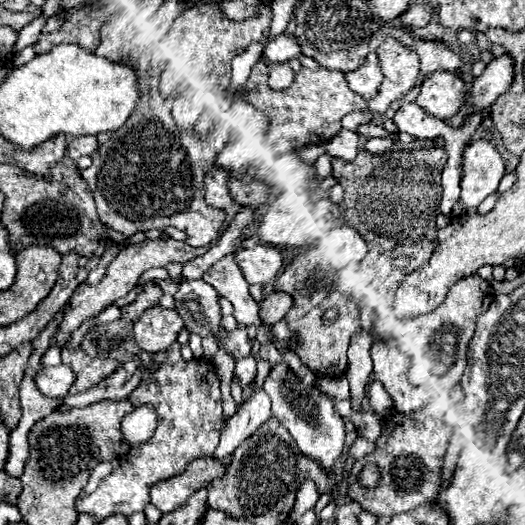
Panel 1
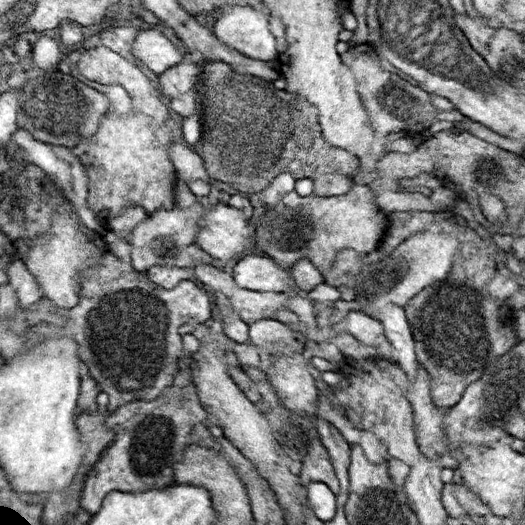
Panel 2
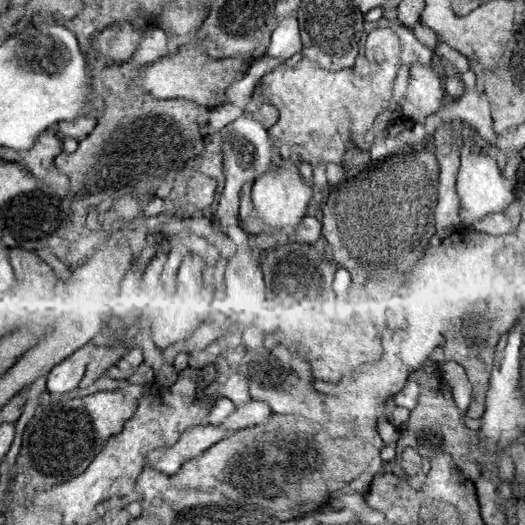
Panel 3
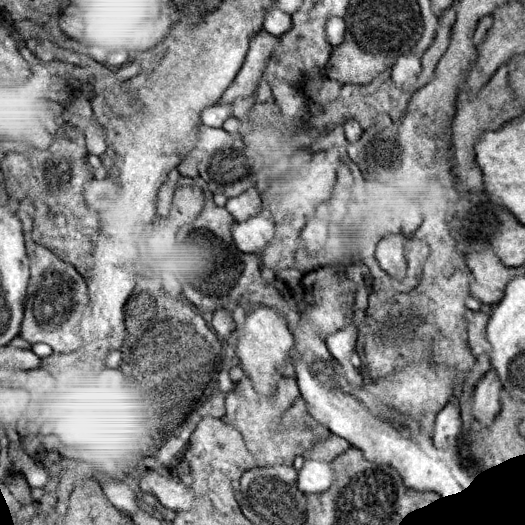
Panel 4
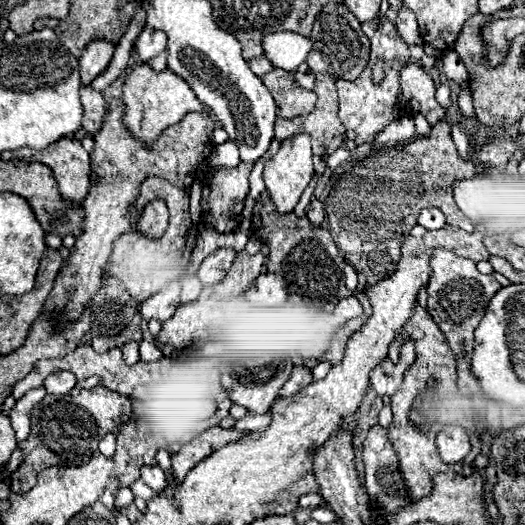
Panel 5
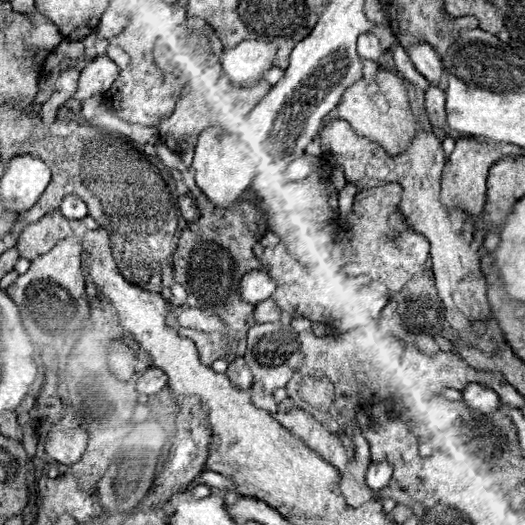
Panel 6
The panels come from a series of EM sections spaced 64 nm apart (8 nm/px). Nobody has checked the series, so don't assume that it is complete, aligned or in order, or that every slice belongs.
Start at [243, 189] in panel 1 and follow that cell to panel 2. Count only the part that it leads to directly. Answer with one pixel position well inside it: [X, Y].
[189, 257]

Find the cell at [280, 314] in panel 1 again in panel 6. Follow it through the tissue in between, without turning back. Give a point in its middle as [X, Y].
[265, 313]

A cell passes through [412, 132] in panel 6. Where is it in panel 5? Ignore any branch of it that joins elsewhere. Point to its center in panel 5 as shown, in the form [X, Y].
[155, 100]

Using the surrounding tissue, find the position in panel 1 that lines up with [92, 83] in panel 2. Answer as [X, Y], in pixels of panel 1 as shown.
[372, 54]

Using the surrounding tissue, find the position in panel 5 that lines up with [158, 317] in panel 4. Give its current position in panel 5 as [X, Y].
[369, 246]

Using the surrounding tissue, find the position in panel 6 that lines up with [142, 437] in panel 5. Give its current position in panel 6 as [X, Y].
[385, 432]

